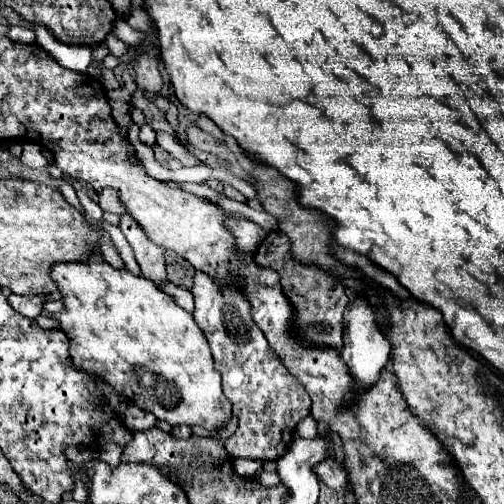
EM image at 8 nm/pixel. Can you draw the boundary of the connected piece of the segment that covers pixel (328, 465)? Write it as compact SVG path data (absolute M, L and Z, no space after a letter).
M327 457L325 461L317 463L313 469L315 469L317 477L325 481L327 487L331 487L331 489L335 489L335 491L345 491L347 471L343 469L343 465L341 465L339 461L335 461L333 457Z

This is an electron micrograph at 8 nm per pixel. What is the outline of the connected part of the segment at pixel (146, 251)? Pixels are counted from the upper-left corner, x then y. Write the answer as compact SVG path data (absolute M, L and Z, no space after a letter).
M121 215L121 231L125 233L127 241L133 247L135 259L143 271L143 277L147 277L149 281L153 281L157 287L161 281L167 279L167 271L165 271L165 259L163 253L165 249L155 245L139 227L137 223L131 221L129 215Z

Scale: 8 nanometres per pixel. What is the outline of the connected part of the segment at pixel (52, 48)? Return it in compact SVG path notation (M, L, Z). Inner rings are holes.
M35 25L35 35L37 35L37 43L49 51L57 63L61 63L65 69L77 71L77 73L85 73L85 69L91 63L92 48L87 45L65 45L61 41L57 41L49 31L45 31L43 27Z

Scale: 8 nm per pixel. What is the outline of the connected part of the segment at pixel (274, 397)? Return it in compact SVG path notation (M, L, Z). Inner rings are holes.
M197 271L193 279L195 313L193 319L205 333L215 369L223 377L223 393L239 417L239 429L225 441L231 457L273 461L285 453L293 441L293 431L301 419L309 415L311 399L301 383L281 365L279 357L269 347L261 329L249 315L249 301L233 285L217 285L209 275Z

